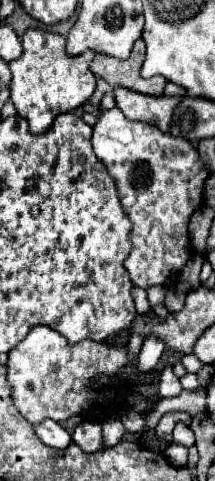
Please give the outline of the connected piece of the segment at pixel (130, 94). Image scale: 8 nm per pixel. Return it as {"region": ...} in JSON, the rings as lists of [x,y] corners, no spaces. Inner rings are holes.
{"region":[[[115,87],[115,99],[117,99],[117,107],[123,111],[127,119],[151,123],[161,131],[169,131],[173,111],[181,101],[181,97],[141,95],[125,87]]]}

